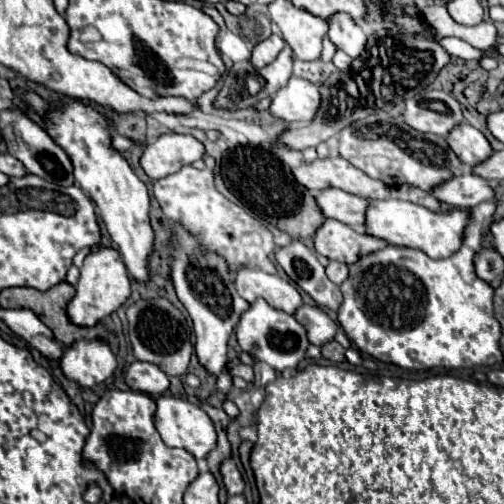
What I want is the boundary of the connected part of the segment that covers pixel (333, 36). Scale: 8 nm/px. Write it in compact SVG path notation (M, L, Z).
M335 13L333 17L329 17L327 35L337 49L343 49L351 57L359 57L367 41L361 25L347 13Z

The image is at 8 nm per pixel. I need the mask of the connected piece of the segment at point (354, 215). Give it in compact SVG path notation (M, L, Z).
M323 189L315 195L315 201L323 213L323 217L337 219L351 227L359 227L365 221L365 207L367 199L345 193L341 189Z

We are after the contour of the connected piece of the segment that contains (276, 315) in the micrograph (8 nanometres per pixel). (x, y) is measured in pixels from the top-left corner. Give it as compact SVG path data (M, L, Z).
M261 297L255 303L251 303L245 313L241 313L241 321L237 323L235 335L237 335L239 347L245 353L253 355L255 359L259 359L263 363L269 363L275 371L295 369L297 363L305 357L305 349L309 345L305 329L293 319L293 315L271 307Z

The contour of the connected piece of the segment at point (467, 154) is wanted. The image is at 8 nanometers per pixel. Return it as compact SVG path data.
M465 121L453 127L453 131L447 135L447 141L449 141L449 147L461 159L461 163L465 165L481 163L491 155L491 145L485 139L485 135Z

